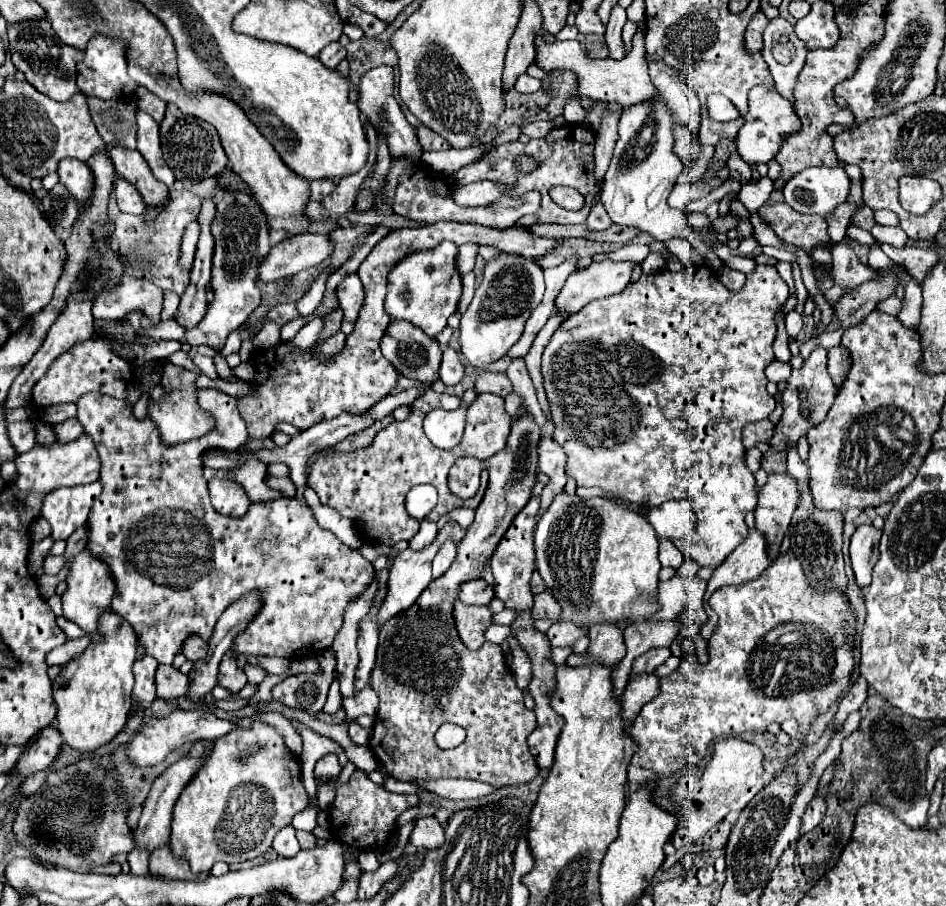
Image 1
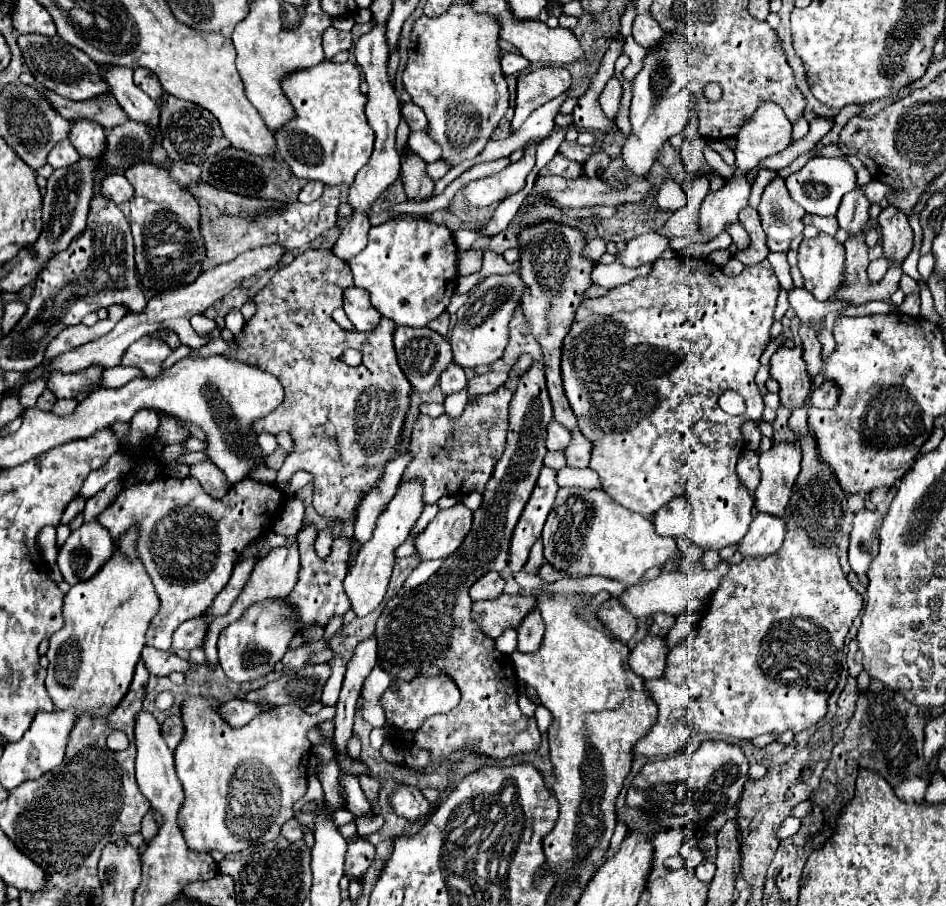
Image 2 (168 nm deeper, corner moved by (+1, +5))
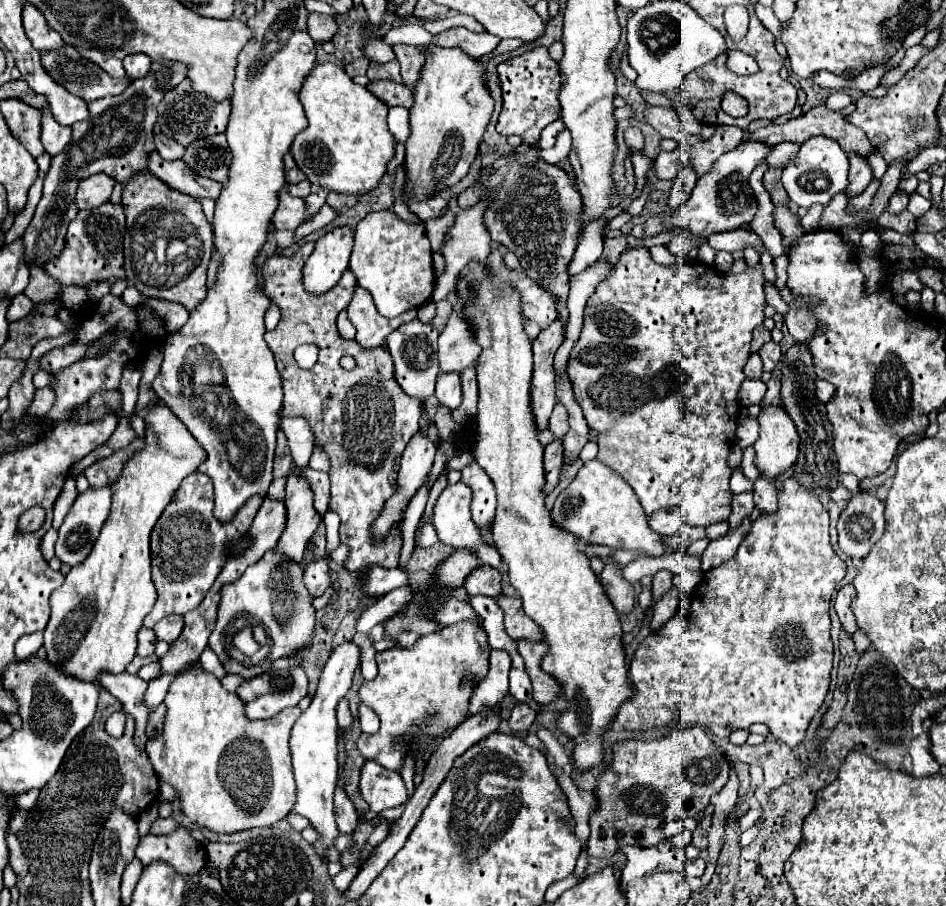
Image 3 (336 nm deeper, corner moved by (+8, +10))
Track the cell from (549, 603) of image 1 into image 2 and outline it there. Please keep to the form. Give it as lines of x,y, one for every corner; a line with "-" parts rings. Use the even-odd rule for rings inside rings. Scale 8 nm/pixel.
533,608
523,618
523,622
519,624
517,632
519,632
519,646
517,646
519,652
533,652
533,650
539,648
541,638
543,638
543,632
545,632
543,618
541,618
539,608

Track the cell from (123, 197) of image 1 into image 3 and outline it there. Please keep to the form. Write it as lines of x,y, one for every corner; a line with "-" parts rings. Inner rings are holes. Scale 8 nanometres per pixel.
98,173
98,175
92,175
84,181
80,181
78,191
76,191
76,207
78,209
94,209
94,207
106,203
110,199
114,183
116,181
104,173

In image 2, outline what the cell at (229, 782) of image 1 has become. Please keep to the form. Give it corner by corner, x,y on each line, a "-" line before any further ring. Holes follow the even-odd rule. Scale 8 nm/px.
199,696
187,698
181,706
185,736
175,748
177,778
185,792
185,802
179,812
179,826
183,830
187,846
197,854
211,854
213,850
219,850
223,854
235,854
249,846
259,846
275,840
281,826
293,816
293,804
301,800
307,792
307,766
311,744
305,734
311,726
333,720
336,715
335,706
324,706
315,715
293,706
279,706
251,720
243,728
231,728
229,724
223,724
223,720
217,716
217,706
219,704
215,700

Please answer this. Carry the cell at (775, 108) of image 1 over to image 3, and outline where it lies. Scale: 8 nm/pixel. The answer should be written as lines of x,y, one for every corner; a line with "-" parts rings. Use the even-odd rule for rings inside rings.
742,141
740,147
736,147
728,155
722,155
720,159
716,159
712,169
696,181
690,199
686,201
686,205
678,213
668,213
666,219
662,219
658,215
658,217
650,217
646,221
646,225
644,225
646,235
644,237
652,237
652,235
660,233
662,221
666,221
668,225
686,229
694,237
700,237
700,239
706,239
708,235
714,235
714,233
734,231
734,229
740,229
744,223
750,223
758,211
758,203
754,197
754,191
750,189
750,185
746,181
748,181
750,173
754,171
754,167
758,165
758,161
768,155
768,151
770,151
768,145

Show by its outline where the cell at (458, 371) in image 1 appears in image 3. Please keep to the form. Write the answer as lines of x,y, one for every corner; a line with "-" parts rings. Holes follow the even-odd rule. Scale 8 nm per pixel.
438,375
436,383
436,399
440,405
448,409
456,409
462,403
462,389
460,389
460,375

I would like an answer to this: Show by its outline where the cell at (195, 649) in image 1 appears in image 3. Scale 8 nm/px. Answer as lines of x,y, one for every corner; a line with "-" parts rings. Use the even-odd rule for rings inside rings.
168,615
154,625
154,631
156,631
158,639
172,643
172,639
176,639
180,635
182,625
184,625
184,619
180,615

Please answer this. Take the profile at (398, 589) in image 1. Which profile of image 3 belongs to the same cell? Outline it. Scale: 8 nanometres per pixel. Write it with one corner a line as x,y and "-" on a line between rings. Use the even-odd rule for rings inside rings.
458,481
458,483
448,485
448,487
442,491
442,495
438,497
438,503
436,503
436,507
434,507
432,525
436,527
438,537
440,537
442,543
452,545
452,547
460,547
460,549
470,549
472,553
478,555
480,563
500,569
500,565
502,565
502,563
500,563
500,555
496,555
496,547
492,547
492,543
484,543
484,539
482,539
482,535
480,535
480,529
478,529
478,527
474,525
474,521
472,521
470,503
472,503
472,489
470,489
464,481

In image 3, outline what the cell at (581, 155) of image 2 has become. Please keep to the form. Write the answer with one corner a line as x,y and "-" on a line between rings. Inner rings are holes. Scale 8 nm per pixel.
557,119
556,122
550,123
543,129
538,143
541,149
548,149
554,146
559,131
564,128
564,123
561,121
561,119

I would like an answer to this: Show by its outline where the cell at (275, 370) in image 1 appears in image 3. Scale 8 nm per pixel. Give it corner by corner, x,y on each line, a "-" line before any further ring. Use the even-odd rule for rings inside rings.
304,243
294,255
290,257
280,257
272,255
266,259
262,267
262,277
264,277
264,291
276,303
282,311
282,319
276,325
274,331
266,331
264,339
268,347
272,349
276,357
276,365
282,377
282,387
284,387
284,417
292,415
306,415
314,435
316,435
316,445
322,445
324,451
328,453
332,461
330,469
330,481
332,481
332,497
330,497
330,511
340,515
340,541
350,547
350,557
346,561
348,571
358,571
368,563
380,563
382,567
398,567
400,561
400,549
402,549
402,535
400,529
394,527
382,541
372,537
372,523
378,519
382,513
386,501
396,493
396,479
398,479
398,469
400,469
400,459
402,451
408,443
408,439
414,435
414,415
420,415
420,399
412,399
410,395
404,395
400,387
396,387
396,379
392,379
392,357
388,355
386,347
376,347
376,349
364,349
356,341
348,341
336,333
336,319
342,309
348,307
352,293
356,287
356,277
352,271
346,271
340,279
340,283
320,297
312,299
302,287
300,271
304,265
304,259
314,251
314,243
-
302,343
316,343
320,349
318,363
312,369
302,369
298,367
294,359
294,349
-
344,355
350,355
356,359
356,367
352,371
342,369
340,359

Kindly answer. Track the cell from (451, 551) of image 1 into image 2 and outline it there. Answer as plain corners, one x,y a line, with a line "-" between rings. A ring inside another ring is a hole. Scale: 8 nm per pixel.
425,560
425,562
421,562
421,564
409,574
409,578
405,580
403,586
405,586
405,588
415,588
415,586
427,582
427,580
441,568
441,564
443,564
443,560

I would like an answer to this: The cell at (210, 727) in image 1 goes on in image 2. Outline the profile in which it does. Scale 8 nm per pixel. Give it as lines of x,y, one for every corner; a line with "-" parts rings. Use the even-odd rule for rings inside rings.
229,700
229,702
221,704
217,712
219,712
219,716
223,716
223,720
231,728
239,728
239,726
247,724
251,718
255,718
257,714
261,714
261,710
257,708
255,702
243,702
243,700

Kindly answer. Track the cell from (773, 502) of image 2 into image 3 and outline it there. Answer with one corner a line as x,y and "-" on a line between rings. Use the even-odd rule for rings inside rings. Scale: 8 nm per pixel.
782,403
764,405
756,419
760,423
760,435
754,443
754,465
760,475
778,479
796,461
800,435

